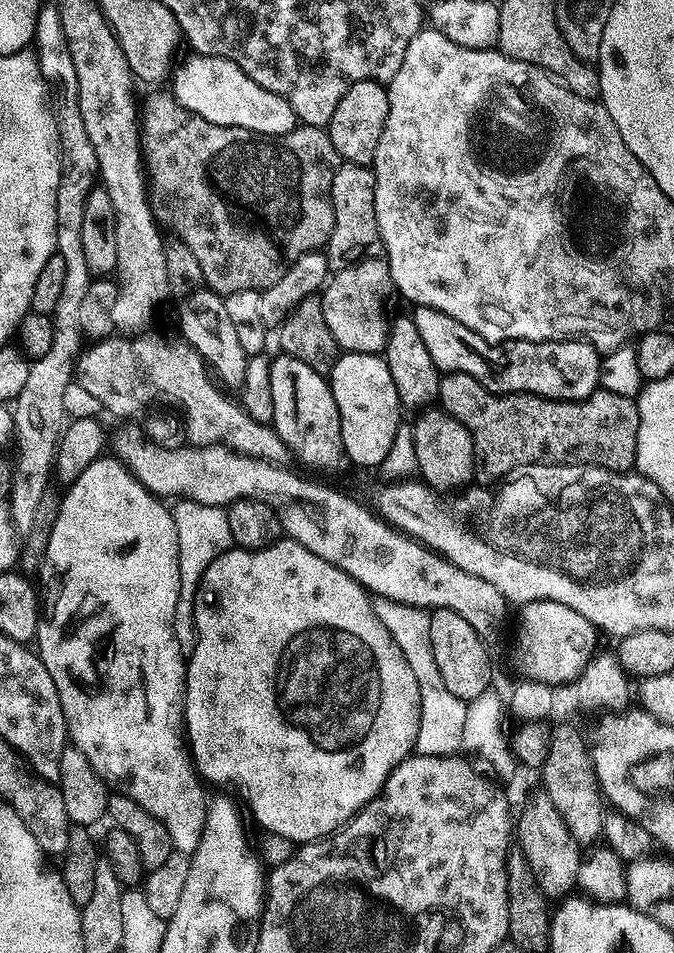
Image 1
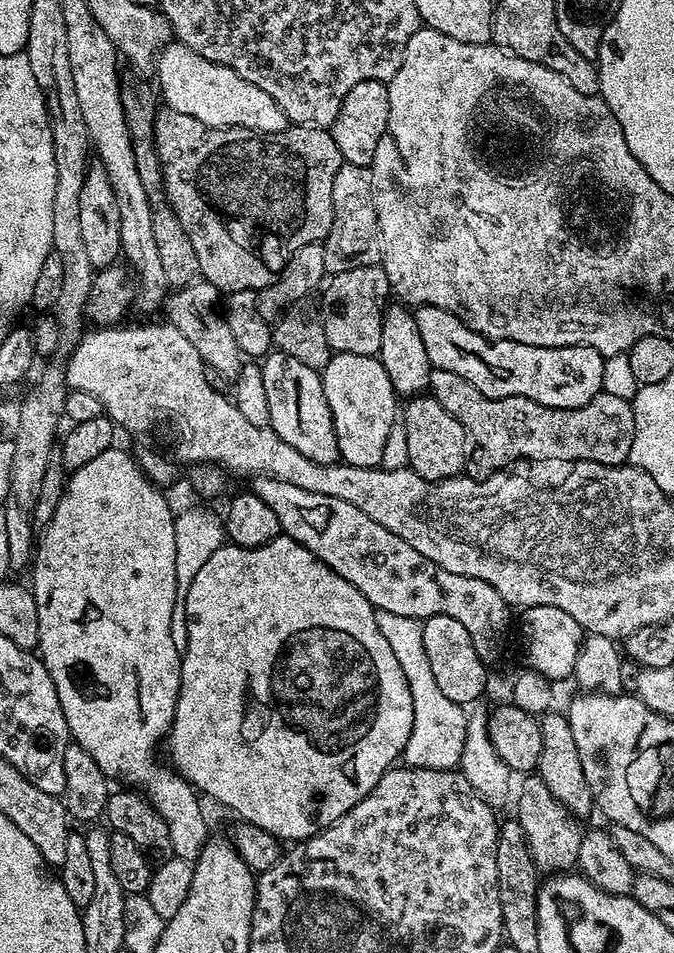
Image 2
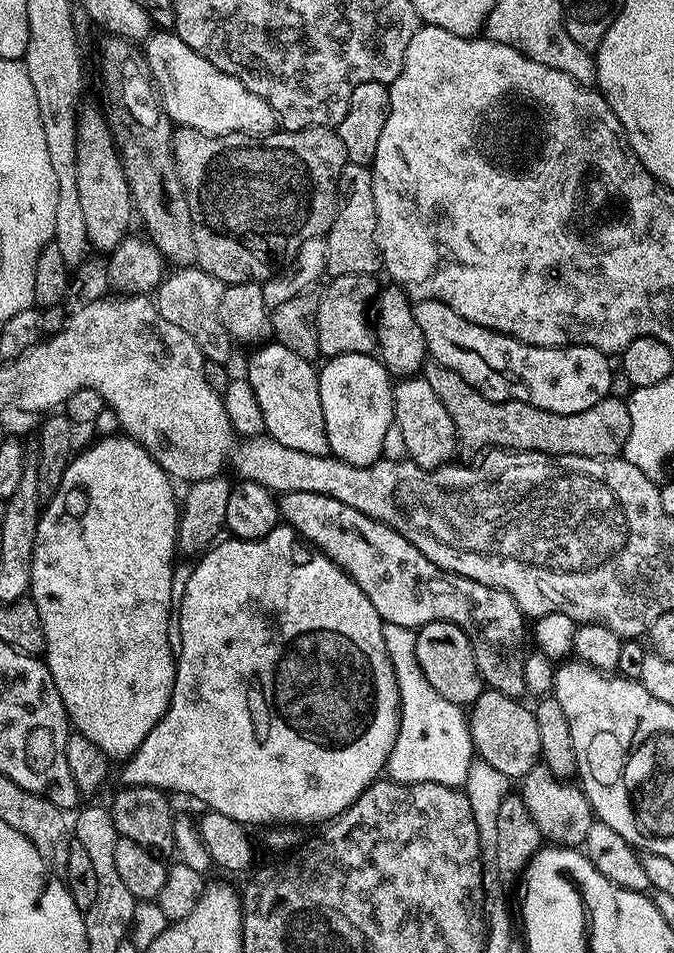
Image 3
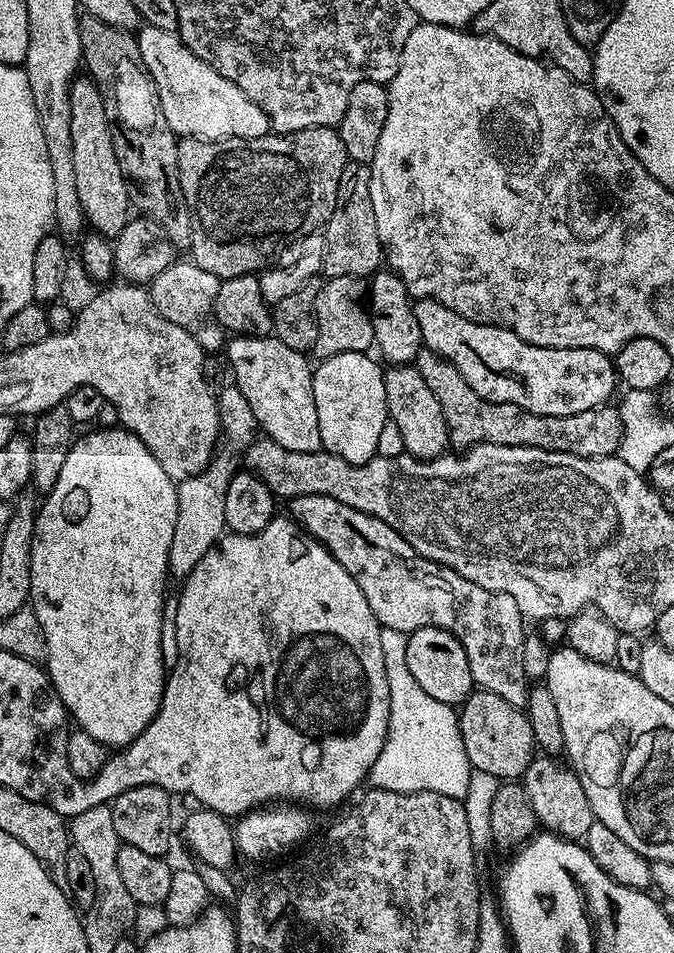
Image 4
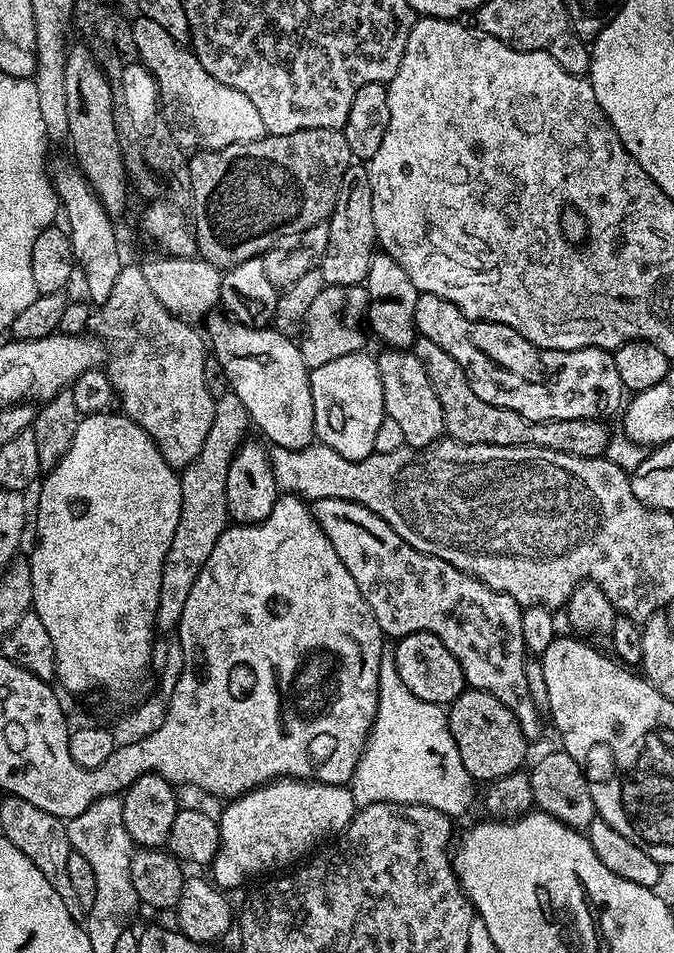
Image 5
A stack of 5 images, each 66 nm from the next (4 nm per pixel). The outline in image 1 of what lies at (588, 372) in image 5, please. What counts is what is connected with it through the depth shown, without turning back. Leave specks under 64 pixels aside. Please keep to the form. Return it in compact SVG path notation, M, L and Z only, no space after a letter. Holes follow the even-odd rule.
M416 306L410 315L430 358L434 358L434 366L441 373L470 374L470 378L491 392L529 392L531 396L545 396L547 400L584 400L597 391L602 356L585 340L505 340L502 344L491 344L474 334L474 330L462 326L462 322L450 318L450 314L442 314L442 310Z

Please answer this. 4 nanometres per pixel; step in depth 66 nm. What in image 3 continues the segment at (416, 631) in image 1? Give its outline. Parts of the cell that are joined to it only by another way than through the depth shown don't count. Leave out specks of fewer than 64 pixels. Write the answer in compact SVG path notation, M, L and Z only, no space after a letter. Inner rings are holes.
M385 624L384 637L400 695L400 729L388 756L387 775L401 784L430 781L451 788L464 785L474 756L465 709L442 698L442 694L426 682L426 674L422 674L422 666L418 666L413 629Z

